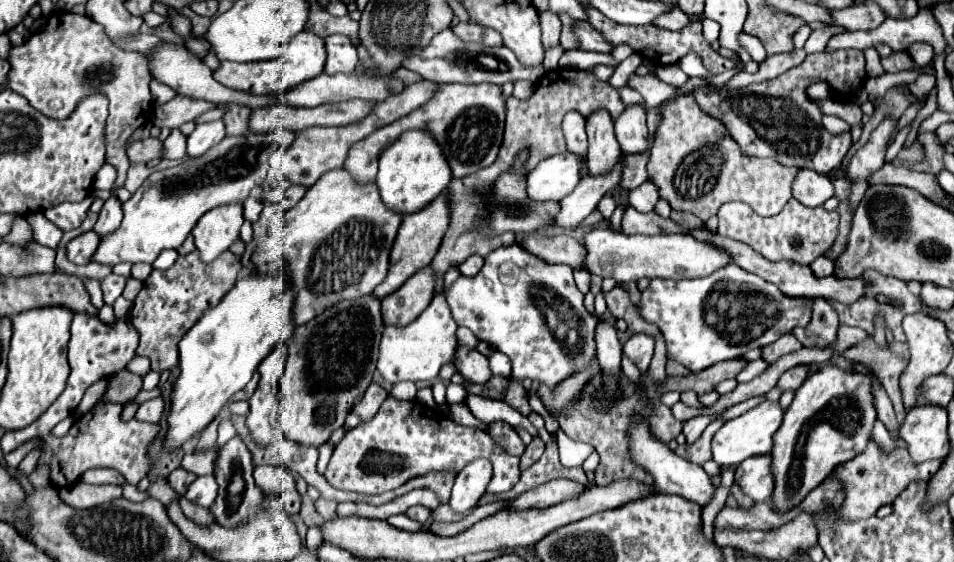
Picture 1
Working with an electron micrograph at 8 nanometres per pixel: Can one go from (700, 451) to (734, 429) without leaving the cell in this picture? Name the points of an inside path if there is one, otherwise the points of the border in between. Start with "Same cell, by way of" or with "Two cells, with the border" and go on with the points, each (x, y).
Two cells, with the border (713, 460), (713, 453), (711, 448), (712, 439), (714, 438), (714, 435), (722, 428), (722, 425), (724, 425), (724, 423), (727, 423), (727, 420)

